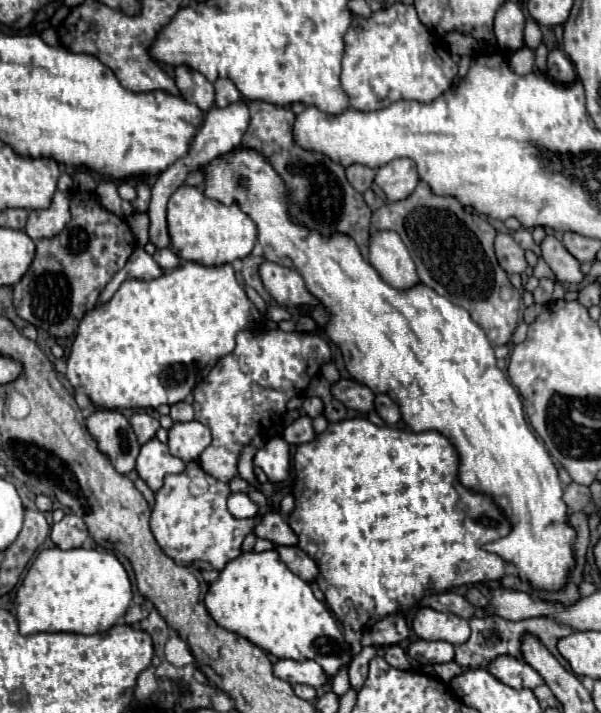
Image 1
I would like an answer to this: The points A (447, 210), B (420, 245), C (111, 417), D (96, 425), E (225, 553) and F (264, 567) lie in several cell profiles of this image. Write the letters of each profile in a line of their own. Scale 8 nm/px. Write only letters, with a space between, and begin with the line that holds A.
A B
C D
E
F

